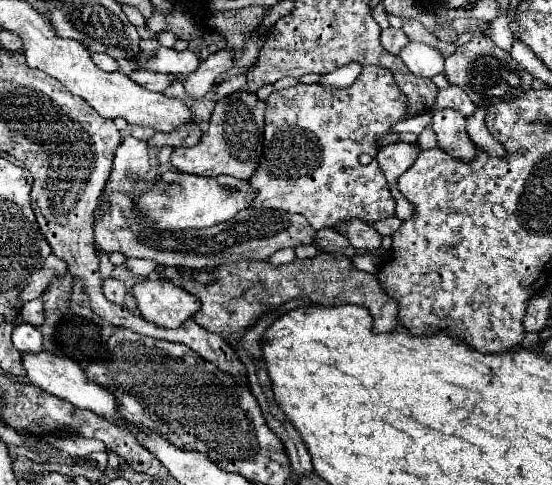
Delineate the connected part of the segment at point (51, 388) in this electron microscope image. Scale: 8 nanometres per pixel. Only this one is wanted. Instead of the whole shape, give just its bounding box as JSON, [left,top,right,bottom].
[22,351,120,423]

